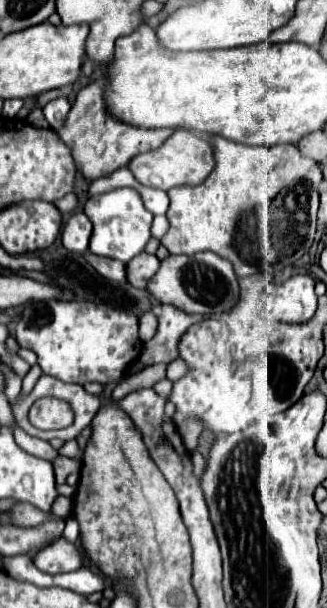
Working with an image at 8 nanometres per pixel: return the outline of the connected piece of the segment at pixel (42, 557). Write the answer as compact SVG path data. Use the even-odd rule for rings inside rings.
M57 539L49 547L41 549L33 557L33 563L39 571L55 575L55 573L77 571L83 565L83 557L81 557L79 549L73 543L69 543L65 539Z

